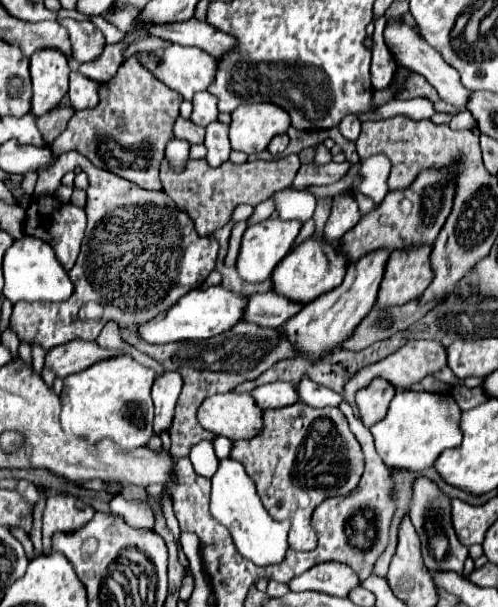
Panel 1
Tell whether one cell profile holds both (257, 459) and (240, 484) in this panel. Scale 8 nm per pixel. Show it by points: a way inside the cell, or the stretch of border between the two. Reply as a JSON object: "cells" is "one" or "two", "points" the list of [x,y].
{"cells":"two","points":[[229,456],[231,459],[241,463],[247,475],[253,480],[267,513],[277,521],[290,522],[288,534],[290,547]]}

